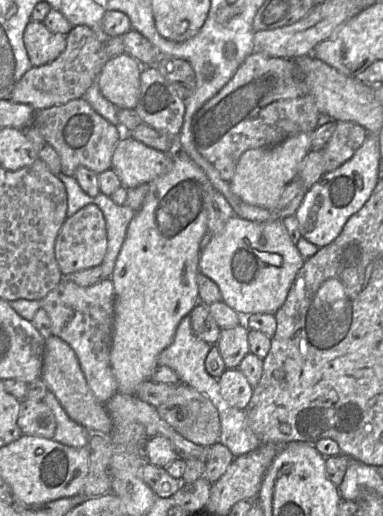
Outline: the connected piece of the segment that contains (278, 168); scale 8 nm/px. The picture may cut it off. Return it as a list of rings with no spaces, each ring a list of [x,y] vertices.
[[[298,133],[273,147],[245,151],[229,182],[231,191],[243,202],[273,210],[288,183],[296,179],[300,167],[311,151],[311,133]]]

